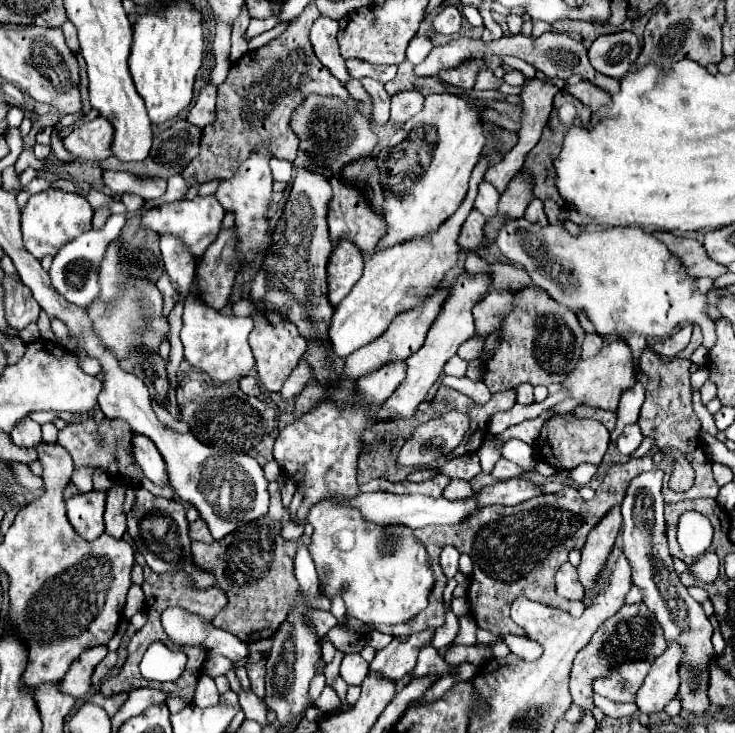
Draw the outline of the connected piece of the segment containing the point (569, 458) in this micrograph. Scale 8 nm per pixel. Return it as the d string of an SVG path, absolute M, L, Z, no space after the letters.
M554 413L550 415L544 425L542 431L536 439L536 447L534 453L540 461L562 469L562 471L570 471L574 467L578 467L580 463L592 463L592 465L600 465L606 447L610 441L610 433L608 429L594 419L578 419L572 413Z

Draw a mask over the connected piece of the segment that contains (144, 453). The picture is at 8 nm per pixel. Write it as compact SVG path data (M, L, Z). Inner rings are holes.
M134 435L132 443L134 443L134 459L138 461L138 465L146 473L146 477L156 487L170 487L168 471L166 471L164 459L162 459L160 451L156 449L156 445L152 441L148 441L148 437L144 437L144 435Z

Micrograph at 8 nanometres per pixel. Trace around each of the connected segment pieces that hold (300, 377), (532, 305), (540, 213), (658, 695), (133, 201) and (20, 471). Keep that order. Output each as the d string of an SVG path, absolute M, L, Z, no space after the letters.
M300 361L298 367L288 377L288 381L284 383L284 389L280 391L282 399L290 399L292 395L298 395L304 389L304 385L308 383L310 377L312 377L312 369L308 369L308 365L304 361Z
M526 287L518 291L516 309L502 323L504 341L494 359L484 367L484 383L490 393L518 387L520 383L552 385L562 383L580 361L580 347L584 341L584 329L578 317L566 305L554 301L546 291L538 287Z
M534 199L528 209L526 209L526 215L524 215L528 221L536 223L536 225L542 225L546 227L548 225L548 217L546 217L546 211L544 211L544 203L540 199Z
M672 641L660 657L656 657L648 677L638 689L636 705L642 713L650 715L654 711L662 711L664 705L676 697L680 689L678 671L680 671L682 659L684 659L684 649L676 641Z
M124 194L121 202L125 205L127 212L134 213L144 205L145 200L135 194Z
M14 461L14 463L10 463L10 469L12 469L12 475L14 475L16 483L20 483L26 489L38 489L38 487L44 485L42 477L32 475L32 471L28 469L28 465L22 465L22 463Z

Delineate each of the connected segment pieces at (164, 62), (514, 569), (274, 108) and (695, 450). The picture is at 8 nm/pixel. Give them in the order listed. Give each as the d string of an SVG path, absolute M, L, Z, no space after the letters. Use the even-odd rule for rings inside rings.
M172 1L160 11L140 15L134 23L134 39L128 57L136 91L146 103L152 123L166 123L178 117L192 101L194 81L202 67L204 33L200 13L186 1Z
M644 455L640 459L632 459L626 465L614 465L608 469L602 485L598 487L594 499L584 501L572 485L566 485L562 491L552 495L538 495L528 501L518 503L516 507L484 507L478 513L470 515L468 519L454 523L454 525L428 525L414 531L414 537L420 539L426 545L426 551L430 553L430 563L436 575L434 589L428 595L428 607L412 617L410 621L390 627L390 625L368 625L360 623L358 619L346 615L346 629L354 635L366 637L370 631L382 631L388 635L412 635L422 629L430 627L442 627L444 625L444 611L440 594L445 589L448 580L440 566L440 551L446 545L456 547L460 553L468 553L478 567L478 601L470 601L472 615L478 627L488 629L490 633L502 637L506 633L522 635L522 629L510 619L510 605L516 597L528 597L538 603L546 603L560 609L570 609L570 601L556 597L556 585L554 585L554 573L556 569L568 561L568 553L572 549L582 549L586 543L586 537L590 529L616 505L624 499L624 489L628 487L628 481L642 471L650 471L654 467L652 457ZM482 529L484 529L484 569L482 565Z
M314 3L306 5L302 15L290 23L286 33L270 41L268 45L246 53L238 63L232 65L226 81L218 85L218 111L214 125L204 127L204 141L200 143L200 157L196 157L182 177L194 185L210 179L228 179L232 173L246 161L252 149L260 141L270 141L274 157L294 161L300 149L300 137L292 133L290 117L302 105L302 101L316 93L326 97L338 97L342 101L354 101L352 95L316 61L310 29L312 23L320 17L320 11Z
M644 349L640 353L640 369L648 375L648 383L646 383L646 401L640 409L637 424L642 429L642 435L646 437L654 437L656 439L656 449L652 449L652 453L662 451L662 449L682 449L682 453L692 461L692 469L696 471L696 479L694 485L684 491L684 493L672 493L668 487L664 487L664 499L666 503L678 503L678 501L686 501L686 499L700 499L700 497L716 497L718 495L718 485L712 477L712 461L706 457L706 451L702 449L702 443L698 439L698 431L700 431L700 421L696 419L696 413L692 409L692 387L690 387L690 373L688 373L690 361L688 359L680 359L674 357L670 361L662 359L658 353L654 353L652 349Z

